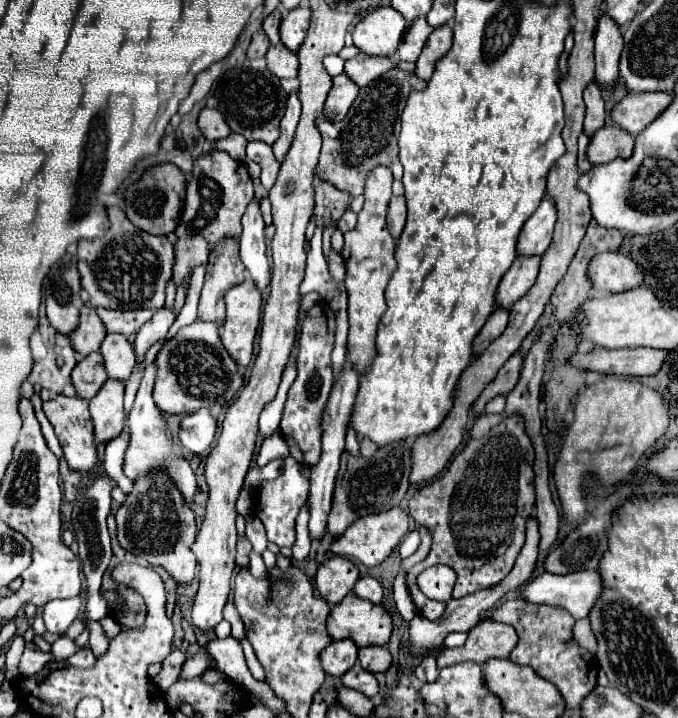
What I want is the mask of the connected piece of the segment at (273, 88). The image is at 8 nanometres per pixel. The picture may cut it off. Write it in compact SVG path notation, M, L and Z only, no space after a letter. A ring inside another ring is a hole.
M251 67L229 69L217 81L213 95L217 97L219 111L223 113L233 133L241 133L247 141L263 141L267 145L273 145L279 139L279 121L285 111L287 91L273 73L269 73L267 69L255 71ZM245 103L261 103L261 105L245 105Z

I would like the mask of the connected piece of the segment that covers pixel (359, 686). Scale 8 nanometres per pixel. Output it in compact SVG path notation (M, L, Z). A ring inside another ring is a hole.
M359 663L353 665L345 675L341 675L341 683L345 687L361 691L367 697L375 697L379 693L379 683L377 683L375 675L369 673L369 671L365 671Z

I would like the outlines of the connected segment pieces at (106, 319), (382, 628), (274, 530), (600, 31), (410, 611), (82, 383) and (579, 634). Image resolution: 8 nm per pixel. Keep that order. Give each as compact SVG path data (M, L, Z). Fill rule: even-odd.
M101 309L97 311L101 317L107 333L121 333L121 335L133 335L139 331L143 323L147 323L153 317L151 309L135 309L135 311L109 311Z
M349 593L329 615L329 635L339 639L353 639L359 647L385 645L391 637L391 615L383 605L375 605Z
M288 456L284 460L284 471L272 481L263 481L259 489L255 491L255 507L253 515L259 517L265 525L267 539L279 547L293 547L295 545L295 519L305 505L305 499L308 498L310 483L309 480L300 473L301 465Z
M603 15L595 33L595 83L597 87L611 89L619 79L619 55L623 49L623 37L617 23Z
M402 570L398 572L395 578L393 597L397 612L406 622L410 622L417 614L417 610L408 592L406 574Z
M89 353L71 371L71 383L77 395L83 399L91 399L105 381L107 381L107 375L105 375L105 367L101 363L99 353Z
M577 619L573 625L573 639L575 645L579 645L581 649L587 649L591 655L597 653L597 639L591 631L591 623L589 619Z

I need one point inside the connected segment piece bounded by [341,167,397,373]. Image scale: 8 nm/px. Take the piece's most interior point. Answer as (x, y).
(368, 251)

